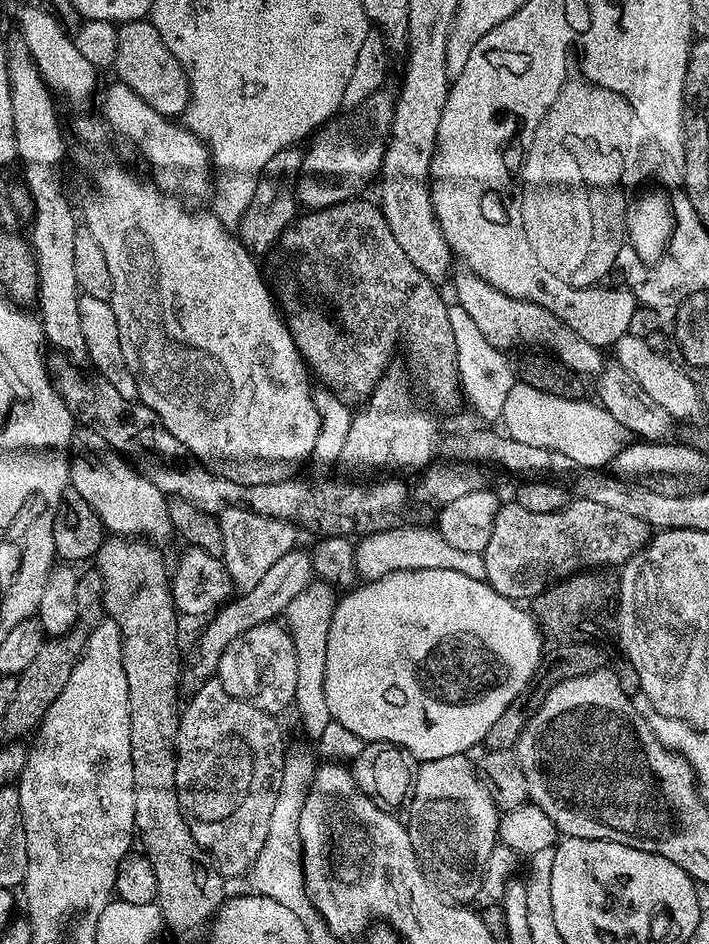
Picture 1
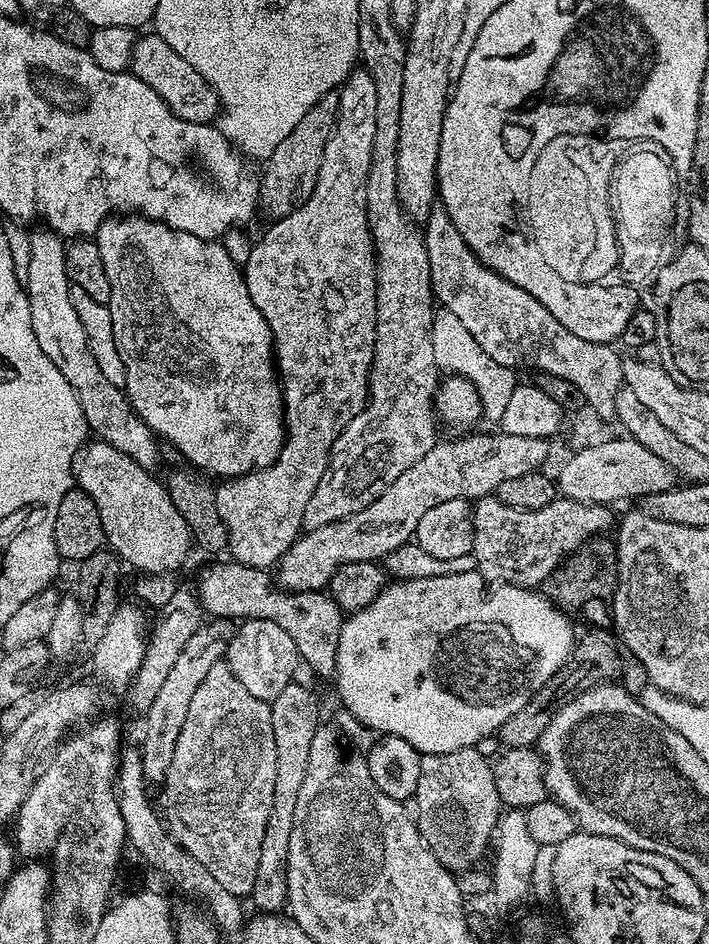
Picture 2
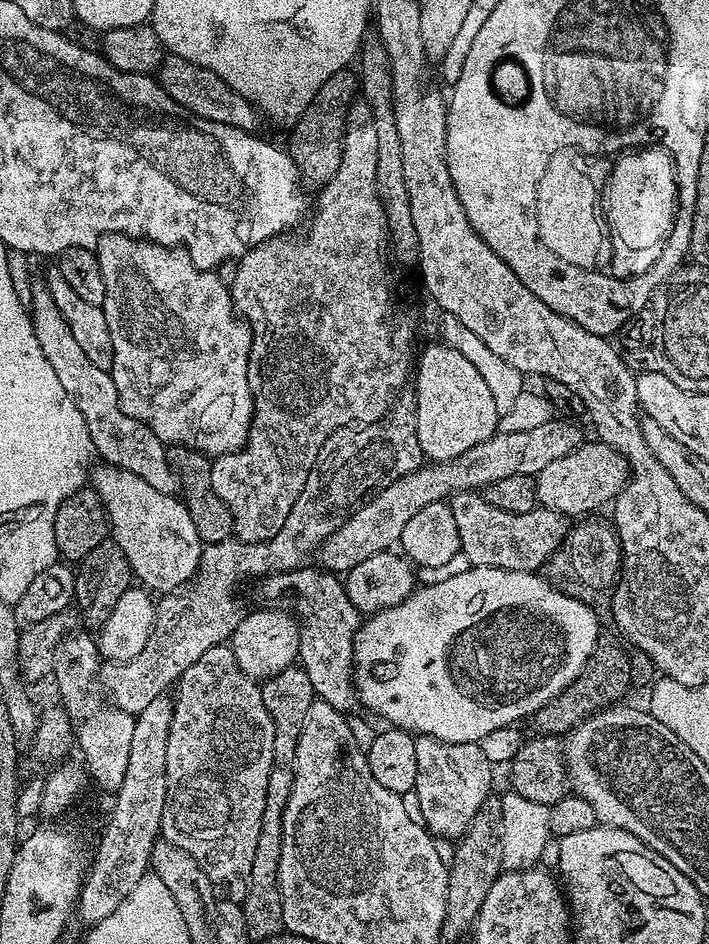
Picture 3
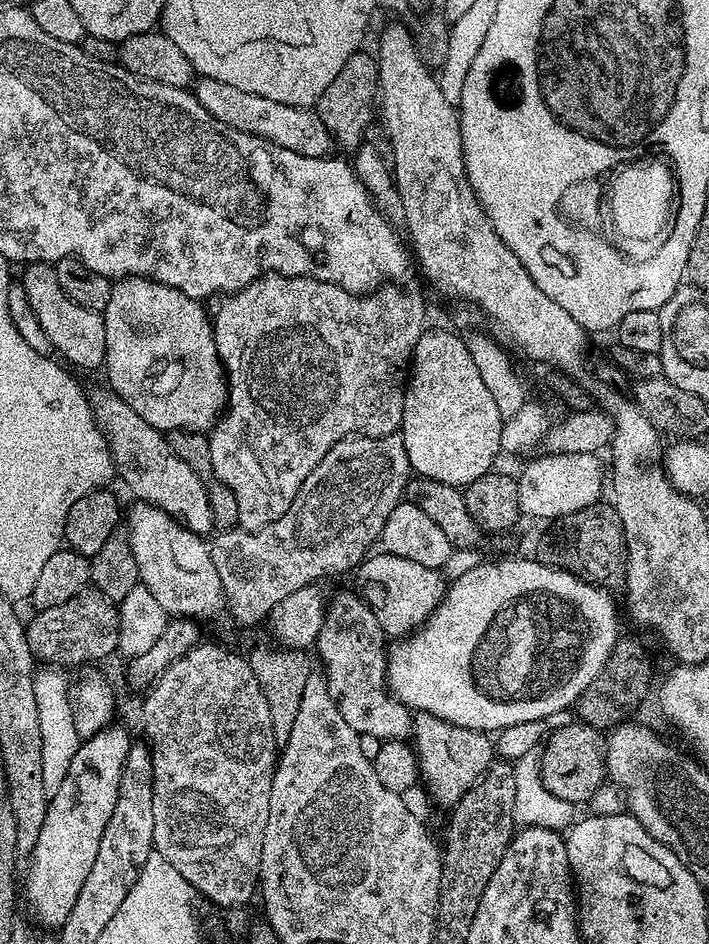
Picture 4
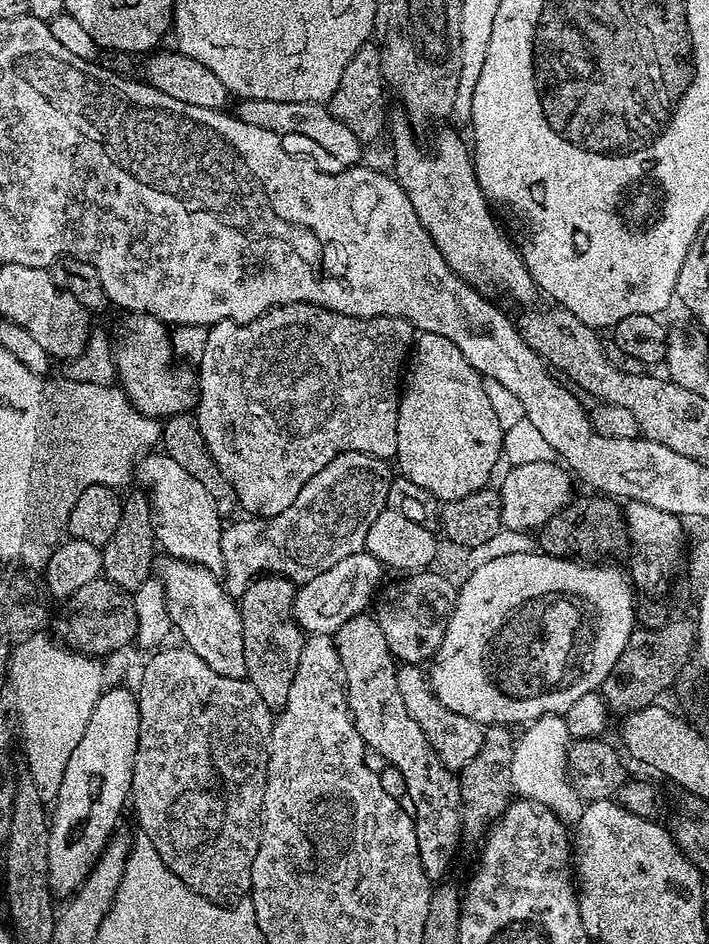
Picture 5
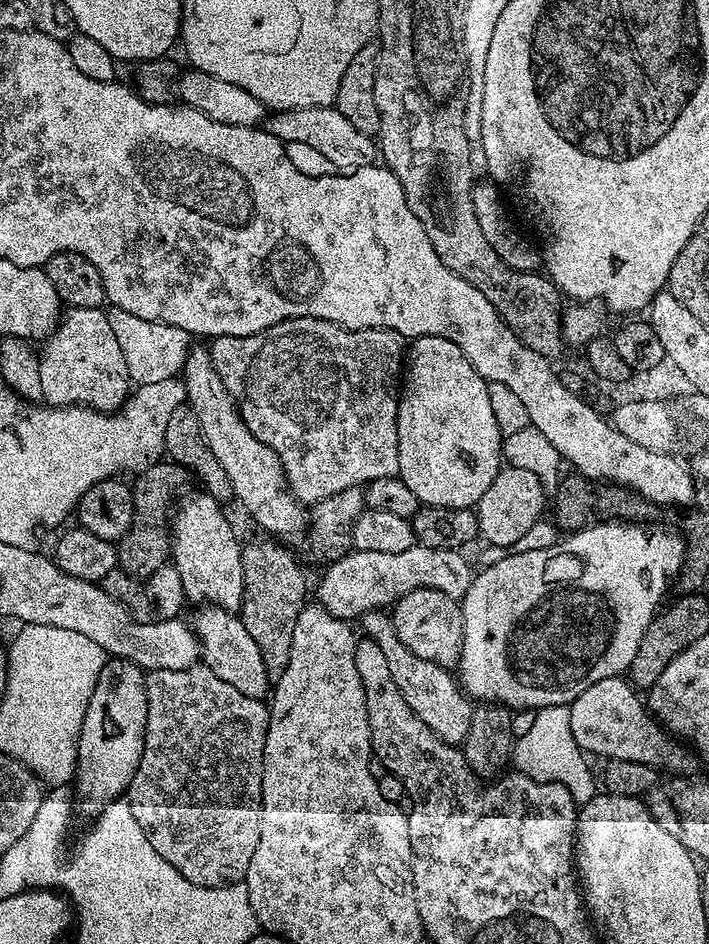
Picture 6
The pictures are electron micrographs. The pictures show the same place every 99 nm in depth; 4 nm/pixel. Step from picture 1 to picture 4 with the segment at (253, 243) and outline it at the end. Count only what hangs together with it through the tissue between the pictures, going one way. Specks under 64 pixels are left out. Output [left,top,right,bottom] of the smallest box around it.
[314,50,378,153]

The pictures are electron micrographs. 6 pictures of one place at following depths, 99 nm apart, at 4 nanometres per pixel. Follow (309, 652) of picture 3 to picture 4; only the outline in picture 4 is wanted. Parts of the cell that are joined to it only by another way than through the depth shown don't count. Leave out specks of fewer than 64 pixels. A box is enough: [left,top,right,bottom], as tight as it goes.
[314,591,413,742]

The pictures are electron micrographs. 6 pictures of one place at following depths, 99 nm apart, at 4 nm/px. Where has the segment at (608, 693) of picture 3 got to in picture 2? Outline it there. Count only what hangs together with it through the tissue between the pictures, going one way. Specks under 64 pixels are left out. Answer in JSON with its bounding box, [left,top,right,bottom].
[498,626,622,748]

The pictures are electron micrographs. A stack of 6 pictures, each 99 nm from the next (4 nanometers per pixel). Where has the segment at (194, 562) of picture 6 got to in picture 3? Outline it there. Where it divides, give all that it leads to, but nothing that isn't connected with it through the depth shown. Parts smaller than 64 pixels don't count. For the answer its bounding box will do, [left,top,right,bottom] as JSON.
[30,282,178,496]

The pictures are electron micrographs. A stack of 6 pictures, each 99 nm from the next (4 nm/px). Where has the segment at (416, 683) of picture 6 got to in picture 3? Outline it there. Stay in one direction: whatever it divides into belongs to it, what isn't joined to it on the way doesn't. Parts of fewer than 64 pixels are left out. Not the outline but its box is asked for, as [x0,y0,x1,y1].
[414,736,494,842]

